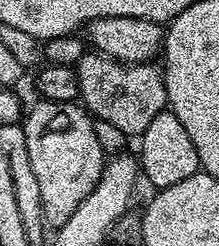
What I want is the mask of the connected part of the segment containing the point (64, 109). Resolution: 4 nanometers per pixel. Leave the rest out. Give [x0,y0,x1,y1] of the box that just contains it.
[23,99,107,227]

